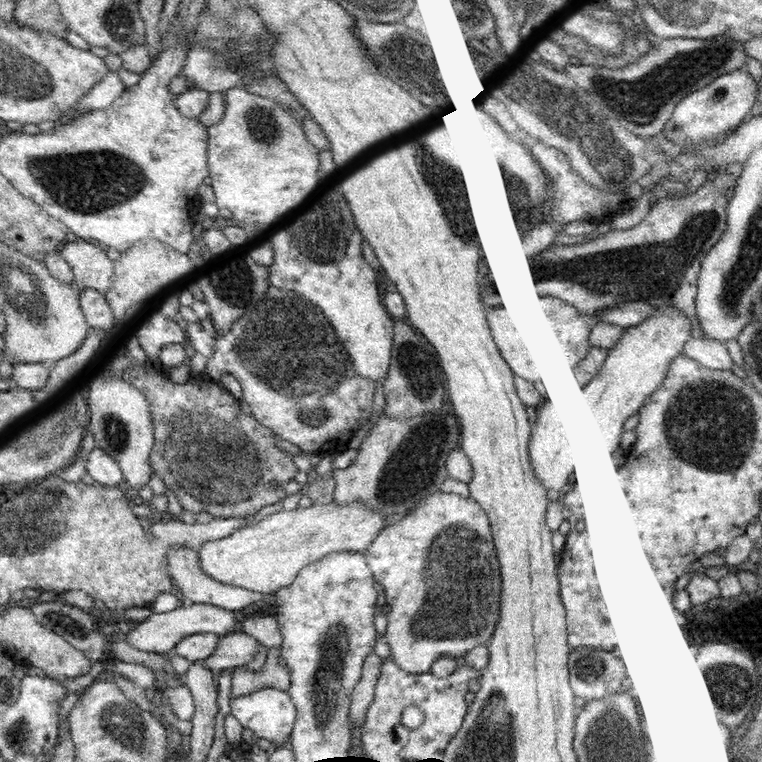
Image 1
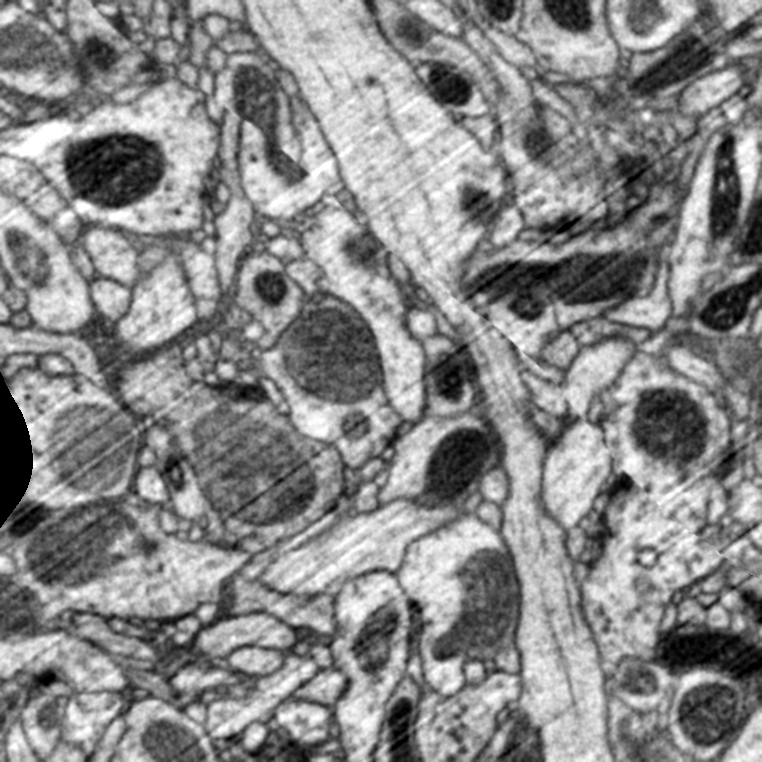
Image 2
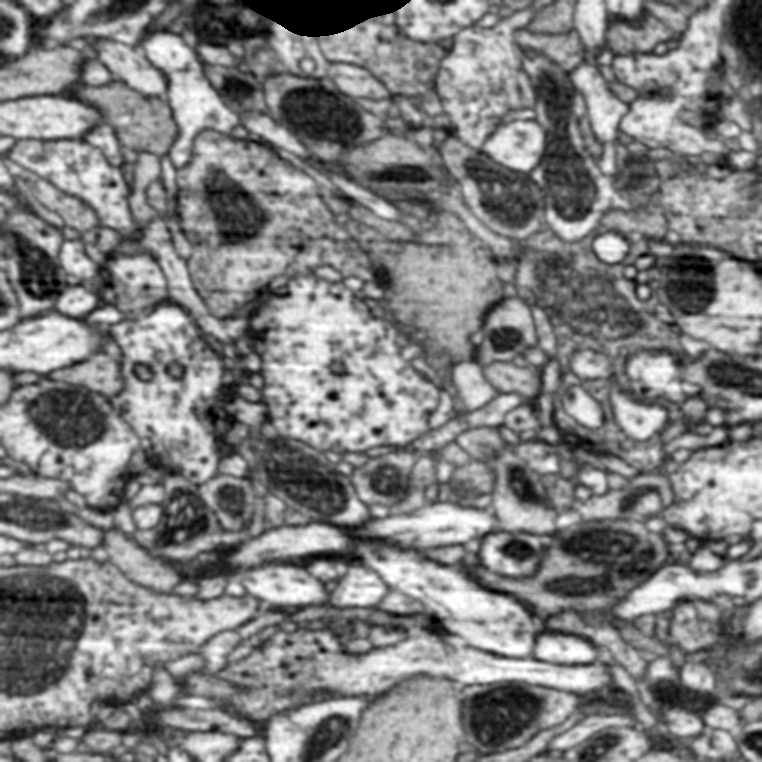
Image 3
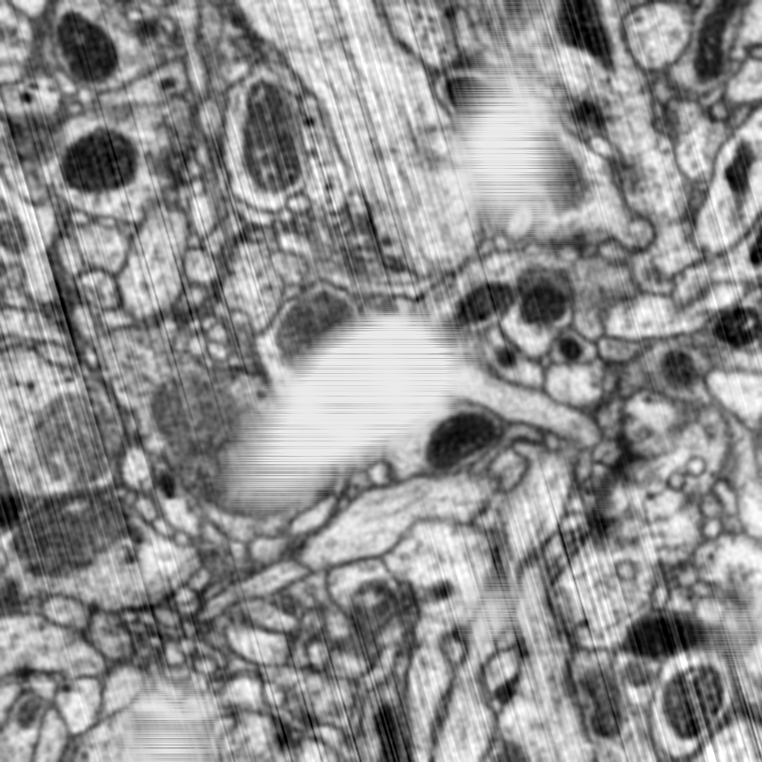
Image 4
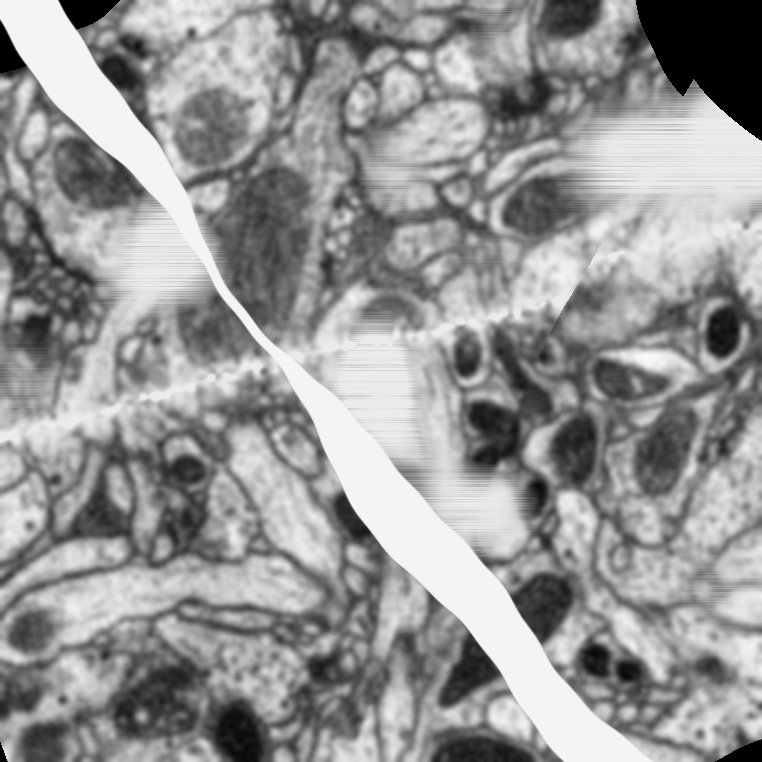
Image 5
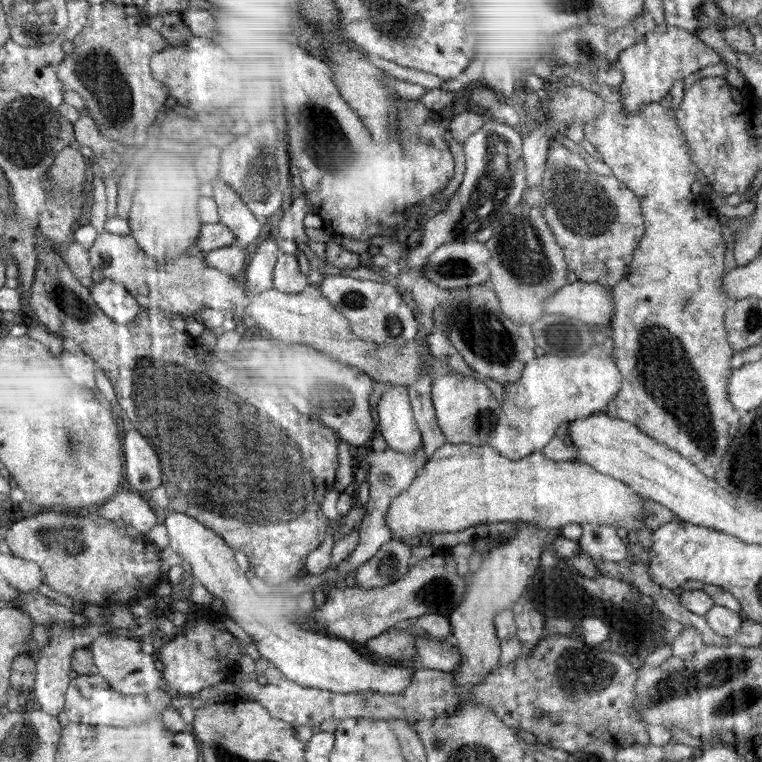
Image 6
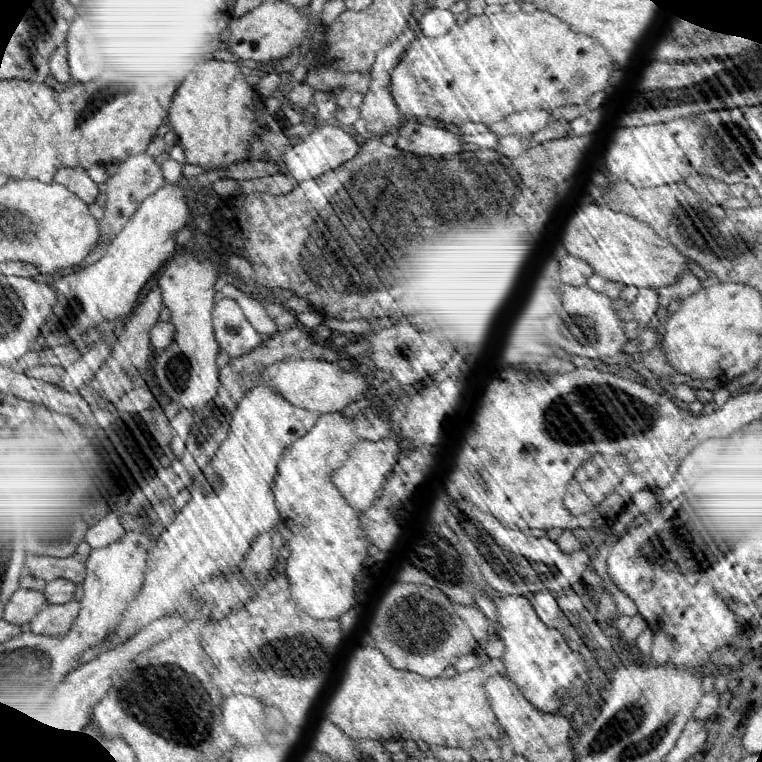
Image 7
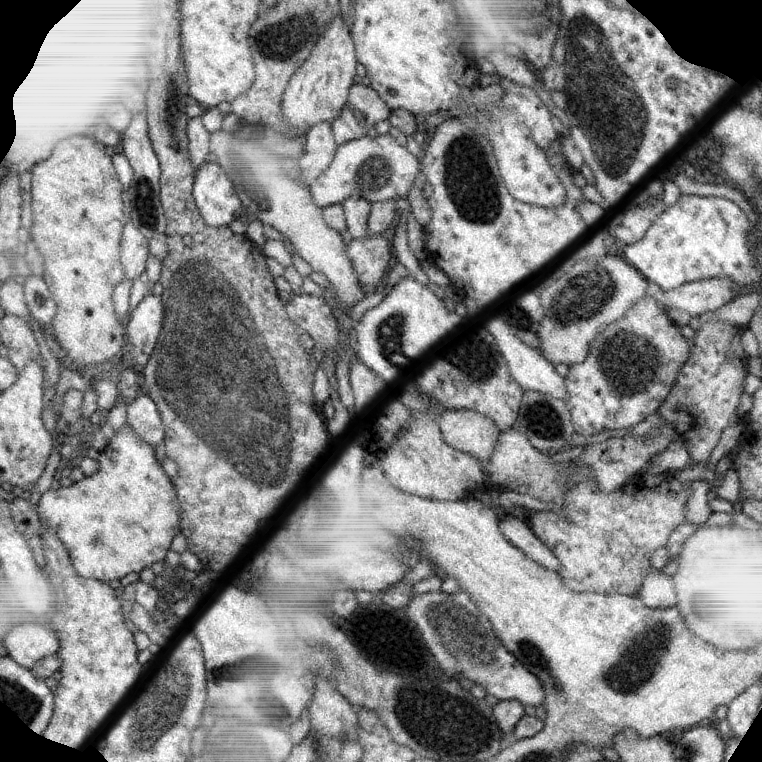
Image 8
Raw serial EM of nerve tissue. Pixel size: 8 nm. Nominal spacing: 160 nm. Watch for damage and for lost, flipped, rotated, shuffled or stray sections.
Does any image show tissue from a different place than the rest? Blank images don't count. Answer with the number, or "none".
3

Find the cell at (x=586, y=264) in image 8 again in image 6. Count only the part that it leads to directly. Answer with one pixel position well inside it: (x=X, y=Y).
(x=526, y=266)

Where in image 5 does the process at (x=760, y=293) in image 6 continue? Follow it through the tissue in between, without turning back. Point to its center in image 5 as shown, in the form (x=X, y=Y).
(x=578, y=519)

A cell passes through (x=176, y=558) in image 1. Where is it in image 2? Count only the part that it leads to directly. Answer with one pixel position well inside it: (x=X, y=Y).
(x=318, y=614)

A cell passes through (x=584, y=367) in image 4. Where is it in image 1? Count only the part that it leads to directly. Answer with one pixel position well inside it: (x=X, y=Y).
(x=559, y=439)

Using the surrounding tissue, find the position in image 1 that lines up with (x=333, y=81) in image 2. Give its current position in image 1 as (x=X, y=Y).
(x=349, y=119)

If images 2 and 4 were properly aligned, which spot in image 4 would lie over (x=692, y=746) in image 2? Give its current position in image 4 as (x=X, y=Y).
(x=678, y=733)

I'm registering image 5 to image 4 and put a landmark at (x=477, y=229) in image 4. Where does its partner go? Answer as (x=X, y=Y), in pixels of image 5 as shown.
(x=597, y=380)

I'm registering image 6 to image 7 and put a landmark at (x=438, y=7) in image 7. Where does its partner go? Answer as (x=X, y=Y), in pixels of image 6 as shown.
(x=15, y=499)

